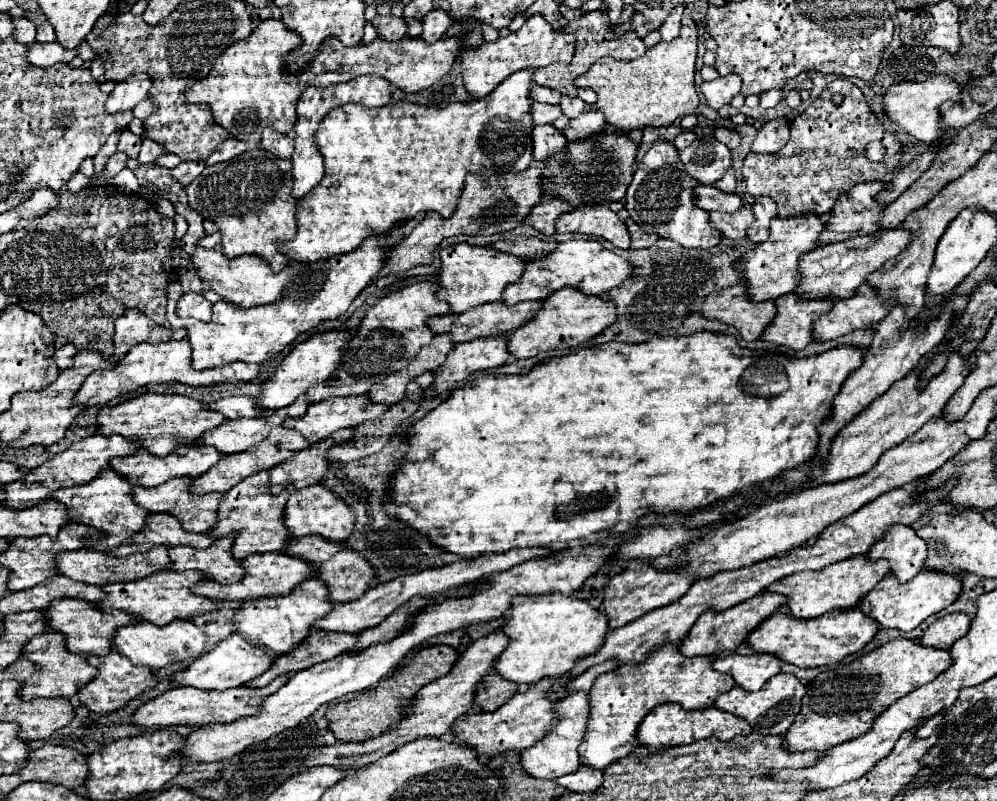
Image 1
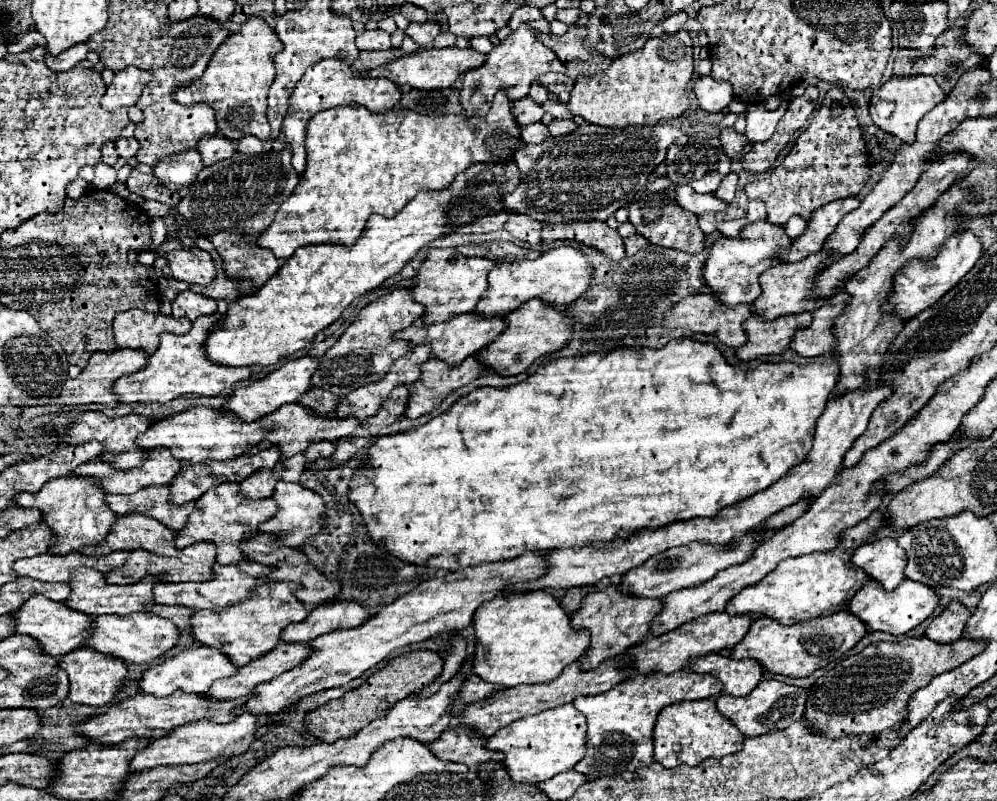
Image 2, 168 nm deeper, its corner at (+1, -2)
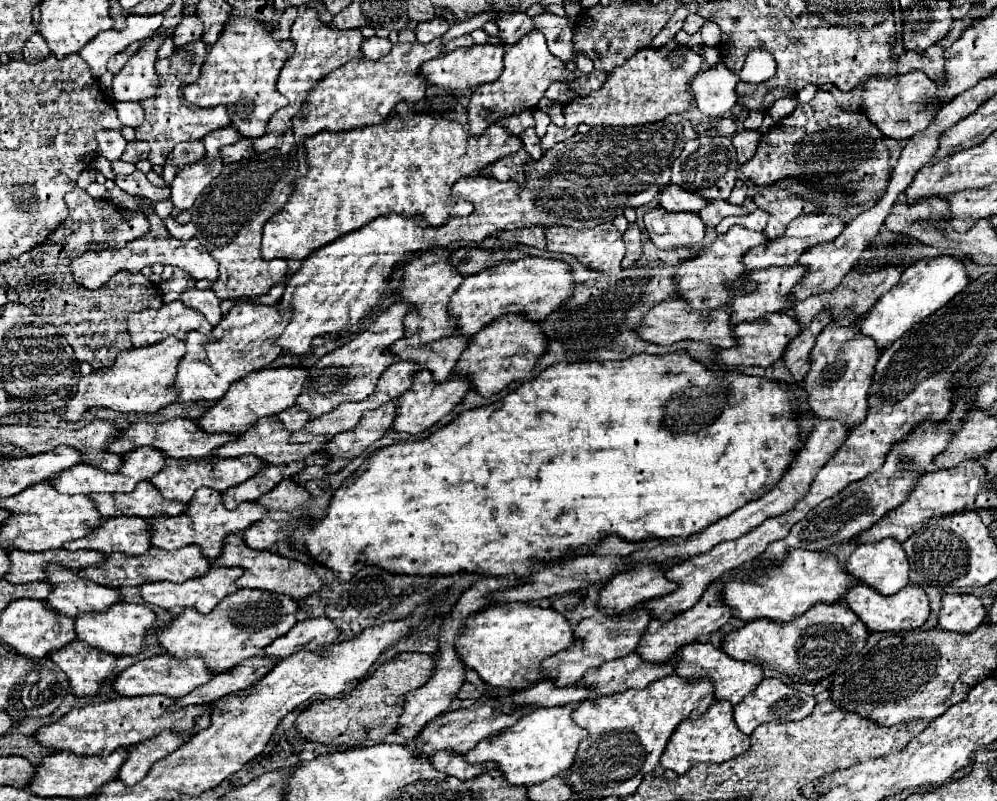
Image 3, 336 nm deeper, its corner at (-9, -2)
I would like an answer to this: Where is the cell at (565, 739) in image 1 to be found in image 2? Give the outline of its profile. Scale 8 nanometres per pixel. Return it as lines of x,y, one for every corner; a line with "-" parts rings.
564,704
548,712
524,716
506,728
500,728
492,738
486,740
486,746
504,754
502,764
508,770
512,782
538,784
560,772
572,770
574,764
584,756
586,722
572,704

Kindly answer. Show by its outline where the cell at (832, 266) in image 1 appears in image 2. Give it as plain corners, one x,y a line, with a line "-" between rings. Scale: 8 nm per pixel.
820,250
812,256
806,256
800,262
786,262
786,264
776,264
772,268
768,268
768,272
760,274
760,286
762,286
762,294
752,302
754,314
764,318
764,320
774,320
776,316
786,316
786,314
800,314
804,310
812,312
814,308
820,308
826,304
826,298
820,300
808,300
812,288
814,288
814,280
818,276
818,268
822,266
822,262
830,256
830,252

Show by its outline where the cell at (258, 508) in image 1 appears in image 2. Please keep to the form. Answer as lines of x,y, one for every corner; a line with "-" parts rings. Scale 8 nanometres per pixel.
218,484
208,490
200,500
196,500
194,512
188,522
176,536
176,548
186,548
194,542
214,542
216,544
216,562
218,564
234,564
244,560
240,552
240,542
244,538
252,538
258,534
258,524
266,522
276,514
276,502
272,498
266,500
248,500
238,494
238,484

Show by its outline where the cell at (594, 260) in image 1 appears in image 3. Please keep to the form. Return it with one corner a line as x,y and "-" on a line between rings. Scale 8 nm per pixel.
524,256
516,262
500,262
478,274
466,276
462,286
450,298
450,312
458,316
458,332
474,336
498,316
504,314
528,314
530,318
542,322
554,308
560,308
570,300
574,292
574,278
570,266
562,260
548,260
536,256

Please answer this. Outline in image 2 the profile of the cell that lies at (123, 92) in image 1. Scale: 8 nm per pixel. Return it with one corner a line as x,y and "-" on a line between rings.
126,66
124,70
114,74
112,84
106,88
106,94
102,96
102,108
116,110
116,108
134,106
142,94
144,86
150,80
152,80
150,72
140,70
136,66

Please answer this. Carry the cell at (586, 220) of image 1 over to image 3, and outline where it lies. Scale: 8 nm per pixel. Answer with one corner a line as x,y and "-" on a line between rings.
598,224
596,228
588,228
588,230
566,230
566,228
554,228
546,232
546,240
548,240
548,250
550,252
568,252
578,256
578,260
586,266
592,266
594,270
606,272
606,274
618,274
622,270
620,262
626,254
626,242
620,236
620,232
610,224

